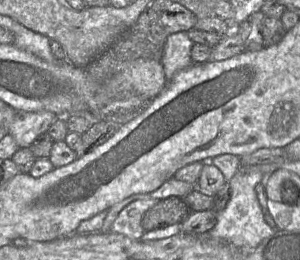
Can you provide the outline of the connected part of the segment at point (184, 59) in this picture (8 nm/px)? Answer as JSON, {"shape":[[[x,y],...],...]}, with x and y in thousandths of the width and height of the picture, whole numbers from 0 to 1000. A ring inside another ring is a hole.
{"shape":[[[620,119],[587,123],[560,138],[537,231],[557,319],[573,308],[593,273],[647,246],[637,223],[643,173],[647,162]]]}

